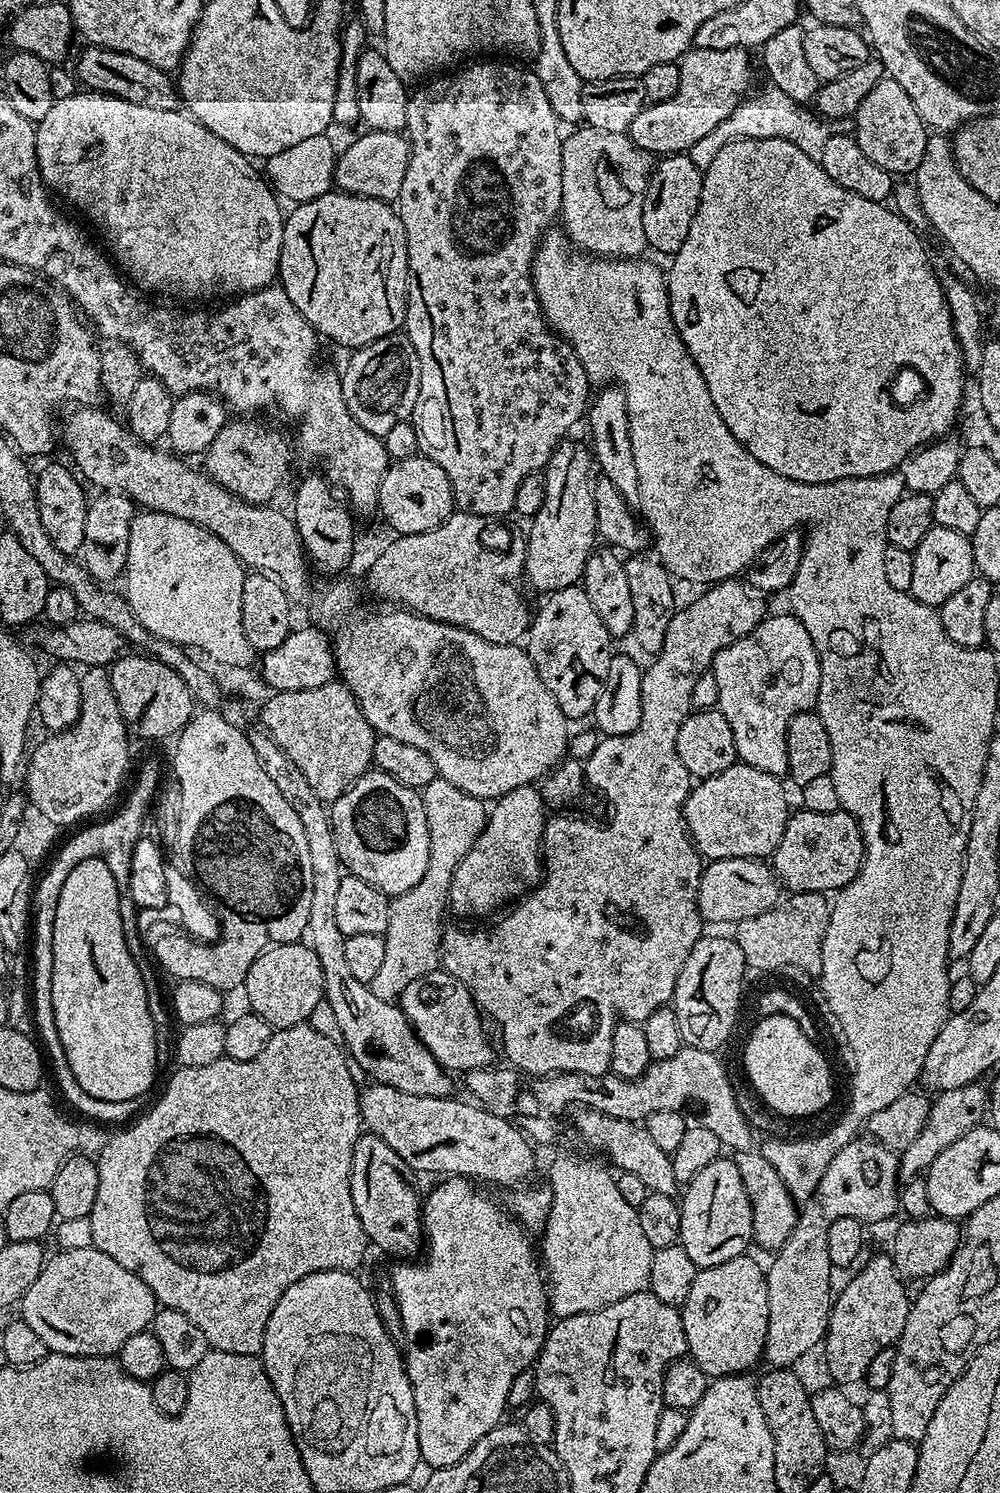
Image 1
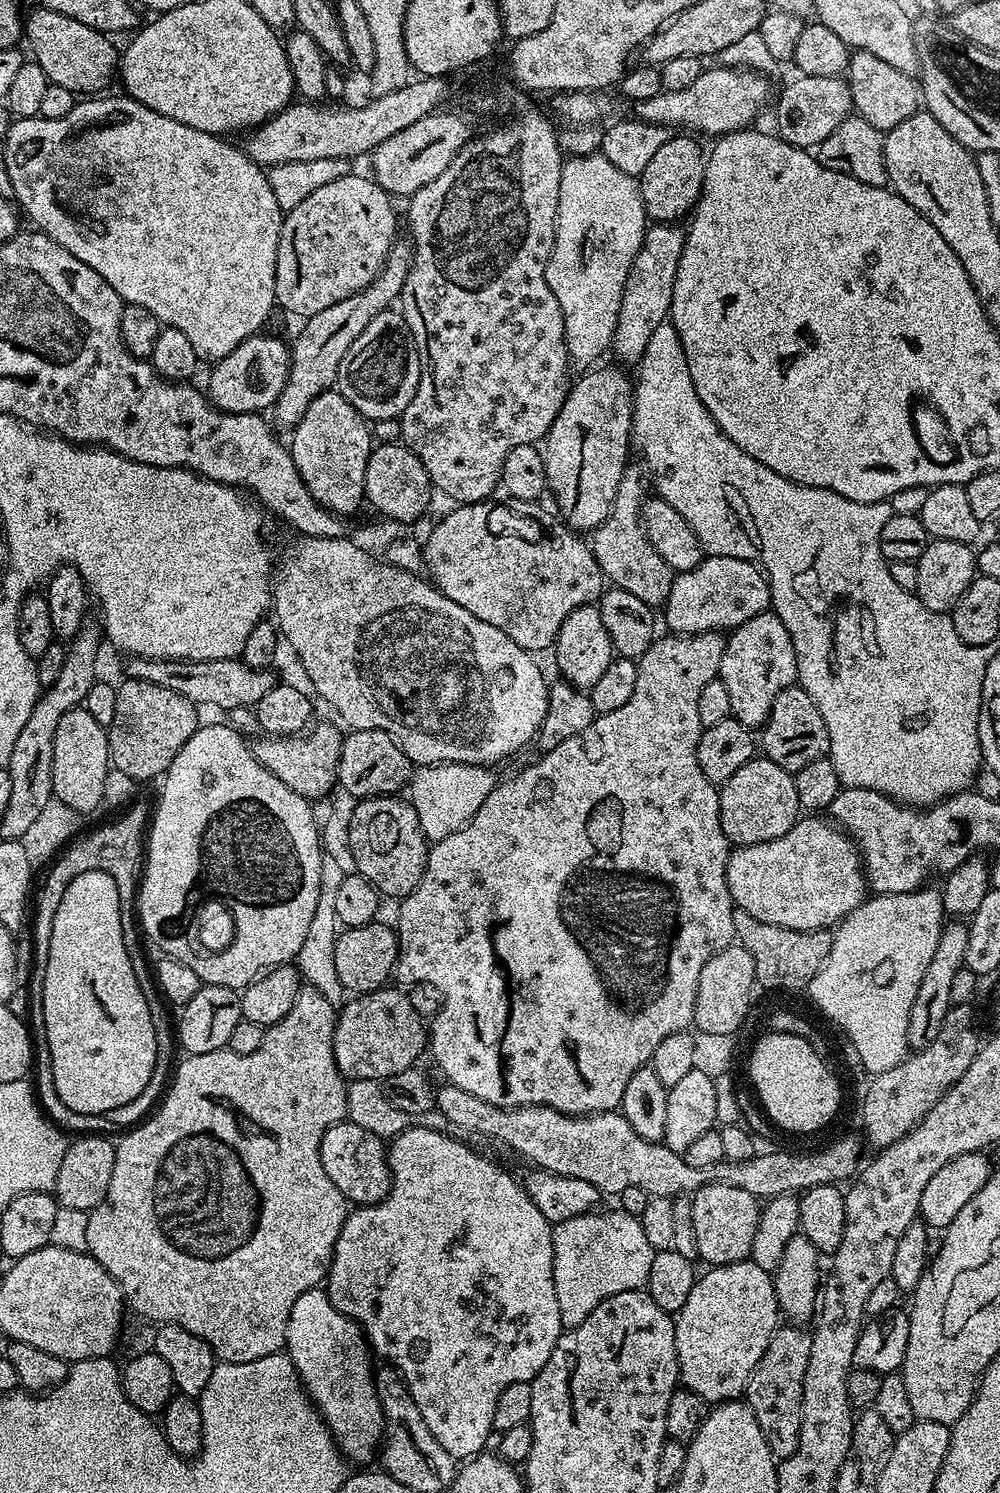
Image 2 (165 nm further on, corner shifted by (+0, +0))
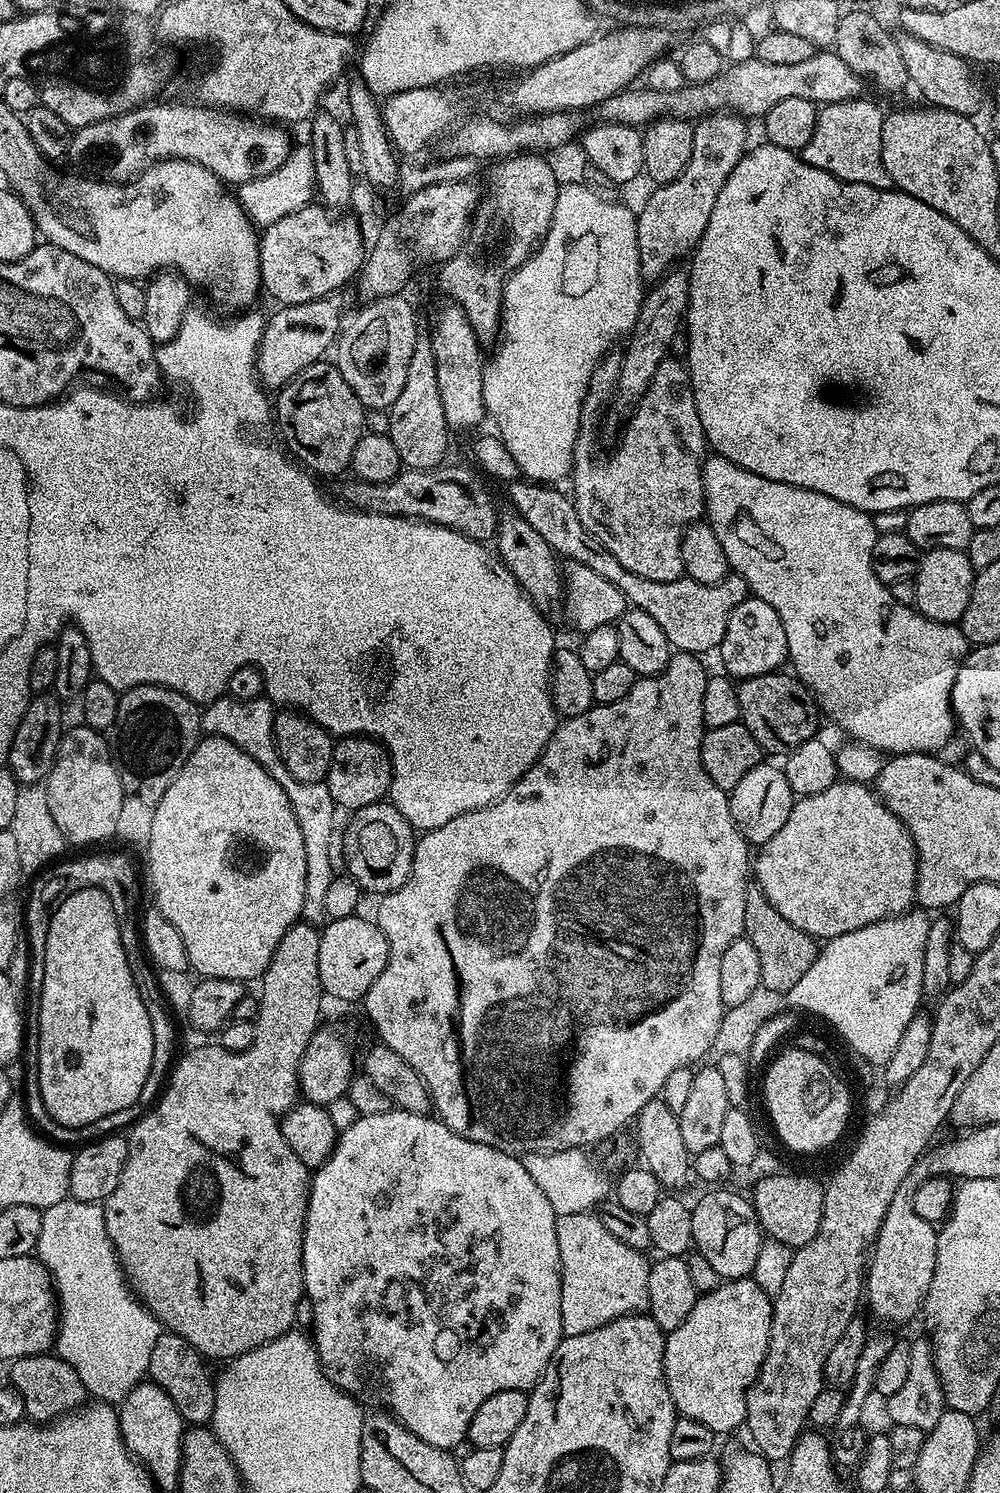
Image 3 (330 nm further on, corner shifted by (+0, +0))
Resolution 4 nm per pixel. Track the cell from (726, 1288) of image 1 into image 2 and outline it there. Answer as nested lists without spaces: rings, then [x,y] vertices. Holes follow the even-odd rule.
[[[751,1258],[739,1260],[733,1264],[718,1264],[709,1267],[707,1271],[708,1273],[705,1276],[704,1273],[697,1275],[694,1290],[690,1290],[690,1295],[686,1298],[686,1306],[682,1306],[682,1310],[675,1313],[676,1353],[678,1354],[678,1366],[680,1367],[680,1384],[690,1389],[694,1394],[698,1394],[702,1399],[707,1400],[709,1405],[715,1406],[729,1400],[739,1400],[747,1393],[750,1378],[754,1374],[758,1362],[762,1362],[762,1354],[766,1354],[766,1346],[770,1346],[770,1338],[778,1327],[776,1319],[781,1319],[782,1313],[780,1303],[776,1297],[776,1282],[773,1273],[762,1270],[762,1266],[758,1266]]]

